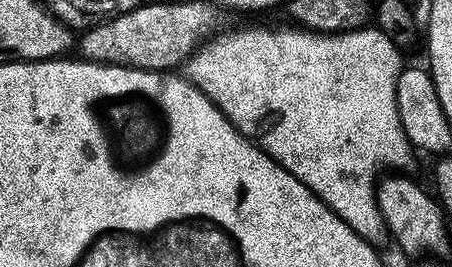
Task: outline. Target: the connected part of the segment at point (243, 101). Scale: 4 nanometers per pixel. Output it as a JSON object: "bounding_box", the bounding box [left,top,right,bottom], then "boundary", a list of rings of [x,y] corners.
{"bounding_box":[187,25,415,245],"boundary":[[[366,25],[360,30],[342,31],[338,34],[322,34],[306,29],[293,30],[297,31],[272,31],[269,27],[245,27],[242,31],[225,31],[222,35],[214,34],[208,41],[202,42],[189,56],[187,78],[227,116],[229,122],[246,139],[256,144],[266,155],[270,155],[279,165],[283,165],[283,169],[287,169],[287,173],[291,173],[299,181],[303,181],[303,185],[307,185],[307,189],[311,189],[311,193],[318,195],[343,222],[351,225],[351,229],[355,229],[355,233],[359,233],[361,239],[366,239],[368,243],[374,245],[380,244],[380,239],[386,238],[387,228],[381,210],[377,208],[375,190],[379,182],[377,170],[380,167],[405,169],[401,167],[407,166],[412,161],[413,155],[415,156],[409,138],[405,136],[405,130],[401,128],[397,112],[397,98],[395,97],[397,78],[403,70],[403,62],[401,63],[399,53],[401,51],[398,44],[384,30],[373,25]]]}

